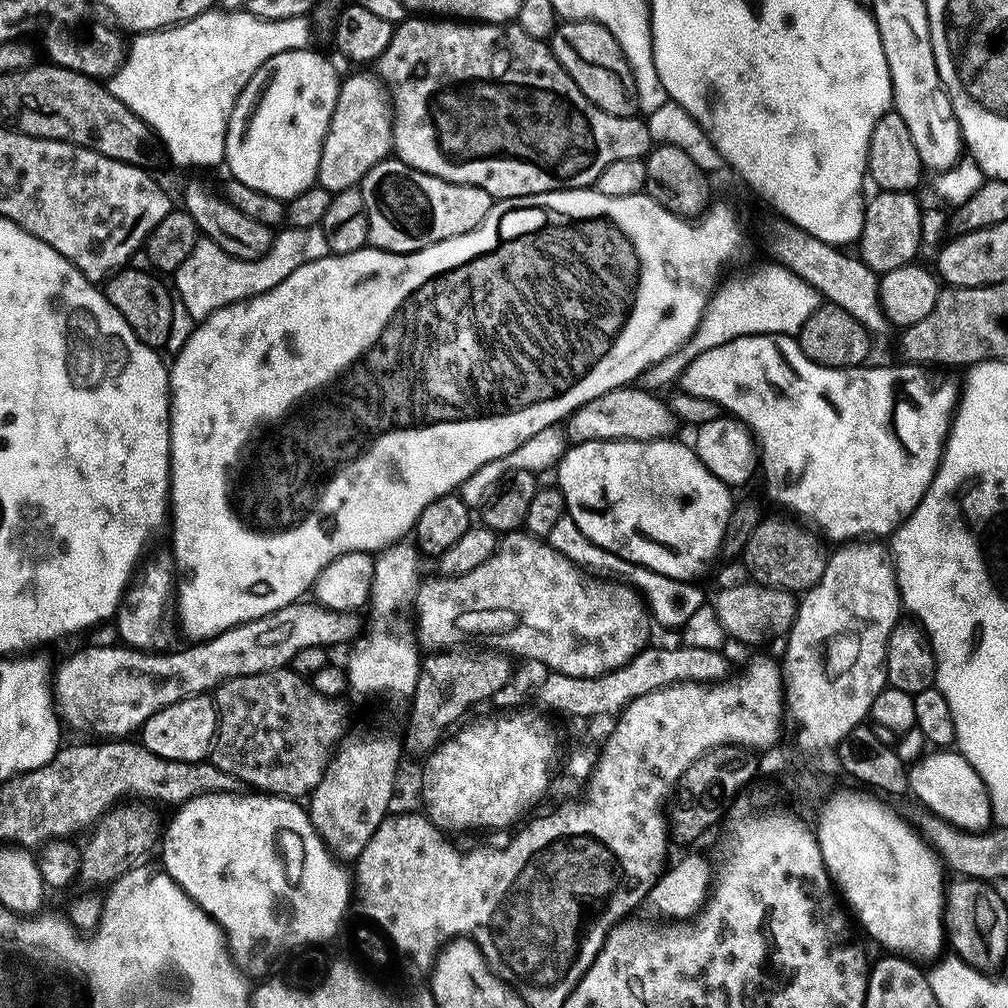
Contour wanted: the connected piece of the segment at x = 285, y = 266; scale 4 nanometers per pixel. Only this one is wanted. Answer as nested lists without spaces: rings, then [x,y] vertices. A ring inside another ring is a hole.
[[[318,224],[301,228],[281,227],[275,233],[270,250],[257,260],[234,258],[226,254],[226,250],[222,250],[222,246],[218,246],[213,240],[200,238],[190,250],[186,262],[182,262],[182,266],[178,266],[174,274],[174,292],[182,298],[182,302],[186,302],[186,310],[190,310],[193,321],[199,322],[206,319],[211,312],[217,312],[228,304],[250,300],[253,296],[270,291],[286,278],[290,278],[294,270],[310,262],[318,262],[326,255],[329,255],[326,234]]]

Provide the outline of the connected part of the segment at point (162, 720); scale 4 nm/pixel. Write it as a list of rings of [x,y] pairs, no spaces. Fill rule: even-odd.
[[[201,694],[187,696],[158,710],[142,725],[138,736],[144,748],[158,754],[158,758],[199,764],[211,753],[217,731],[216,701],[211,695]]]

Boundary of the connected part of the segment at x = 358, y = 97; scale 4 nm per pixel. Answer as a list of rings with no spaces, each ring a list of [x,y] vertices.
[[[345,75],[341,79],[334,114],[320,151],[316,175],[319,187],[333,194],[357,187],[379,160],[389,159],[393,151],[389,108],[385,91],[375,77]]]

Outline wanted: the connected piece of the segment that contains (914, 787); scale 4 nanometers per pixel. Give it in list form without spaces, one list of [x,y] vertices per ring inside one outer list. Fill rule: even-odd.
[[[936,750],[915,761],[908,770],[908,786],[925,804],[927,811],[941,816],[947,824],[962,828],[965,832],[983,832],[993,823],[992,803],[986,786],[970,766],[970,762],[956,750]],[[931,754],[933,756],[931,756]]]

